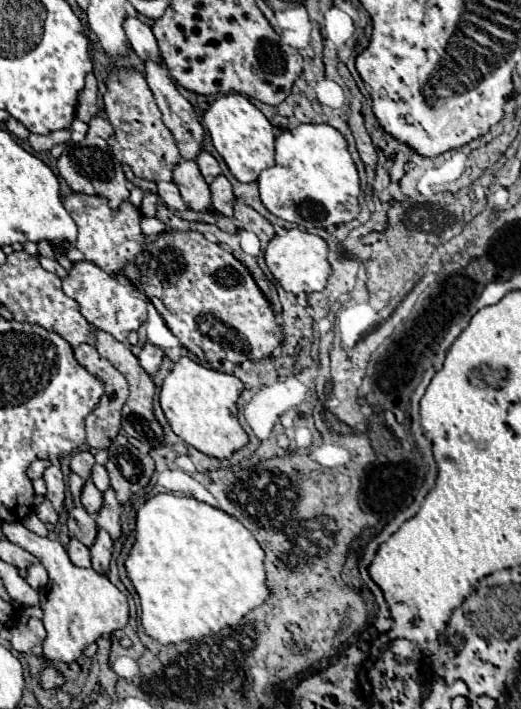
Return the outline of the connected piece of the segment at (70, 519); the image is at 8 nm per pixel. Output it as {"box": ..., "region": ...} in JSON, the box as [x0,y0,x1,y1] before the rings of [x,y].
{"box":[65,506,97,546],"region":[[[75,506],[73,510],[69,510],[65,526],[69,530],[69,536],[77,538],[85,546],[91,546],[95,536],[97,536],[97,524],[95,524],[95,520],[81,506]]]}

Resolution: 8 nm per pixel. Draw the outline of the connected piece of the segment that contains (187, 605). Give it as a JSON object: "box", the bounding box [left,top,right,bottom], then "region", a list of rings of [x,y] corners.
{"box":[125,494,269,644],"region":[[[157,494],[135,516],[135,542],[125,558],[127,576],[141,600],[141,624],[147,636],[161,644],[197,640],[237,624],[269,596],[265,588],[263,550],[253,534],[233,516],[189,496]]]}

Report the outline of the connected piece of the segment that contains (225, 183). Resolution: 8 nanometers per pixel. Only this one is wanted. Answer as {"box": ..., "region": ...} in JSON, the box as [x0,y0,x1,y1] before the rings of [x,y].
{"box":[209,174,235,216],"region":[[[221,174],[209,184],[209,190],[211,190],[211,208],[215,212],[223,214],[223,216],[231,216],[233,214],[235,196],[233,196],[229,180]]]}

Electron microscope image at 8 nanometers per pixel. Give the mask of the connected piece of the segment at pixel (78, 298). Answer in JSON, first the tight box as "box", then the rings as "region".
{"box":[63,262,147,342],"region":[[[75,262],[67,270],[67,276],[63,278],[63,292],[79,304],[81,314],[93,326],[109,332],[119,342],[127,342],[129,332],[137,330],[147,320],[147,300],[135,294],[129,284],[121,284],[117,278],[109,276],[91,262]]]}

